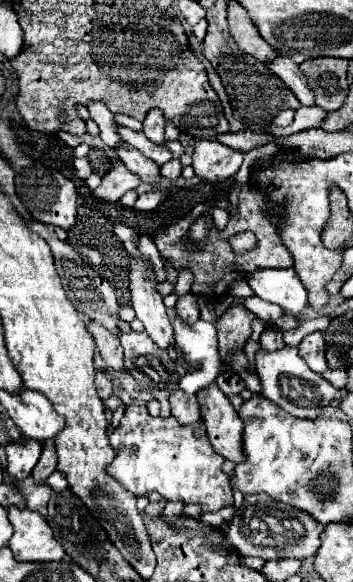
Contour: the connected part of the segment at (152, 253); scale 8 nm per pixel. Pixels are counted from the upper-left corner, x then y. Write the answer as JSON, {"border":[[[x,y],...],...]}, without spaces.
{"border":[[[142,234],[139,239],[138,250],[149,257],[154,264],[154,270],[156,270],[156,275],[158,276],[158,281],[166,281],[166,271],[163,260],[160,258],[159,251],[153,242],[153,238],[150,234]]]}

